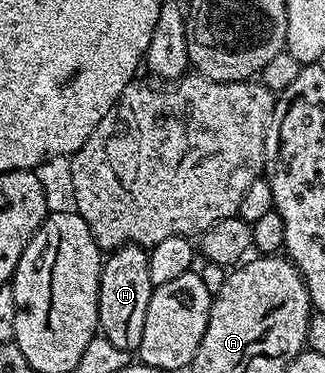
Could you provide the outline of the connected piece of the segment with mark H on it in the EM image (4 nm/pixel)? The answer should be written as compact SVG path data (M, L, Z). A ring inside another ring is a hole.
M128 243L105 256L98 286L98 331L119 349L134 353L144 337L144 313L148 313L151 285L147 248Z

